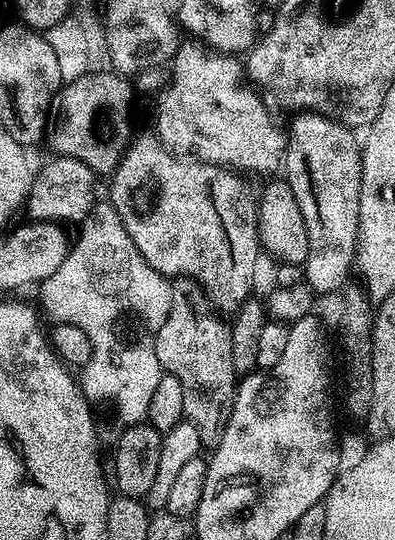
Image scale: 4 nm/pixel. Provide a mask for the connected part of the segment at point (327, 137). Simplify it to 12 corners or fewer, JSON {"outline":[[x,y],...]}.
{"outline":[[318,115],[288,126],[304,281],[334,291],[358,252],[362,149]]}

